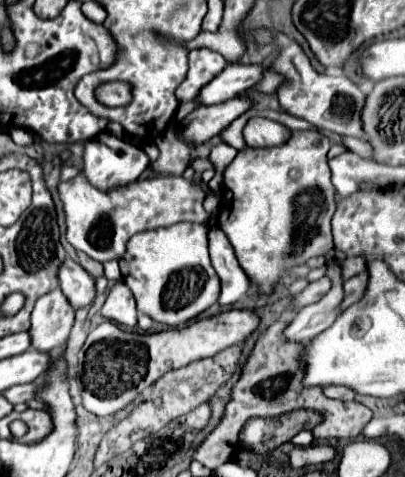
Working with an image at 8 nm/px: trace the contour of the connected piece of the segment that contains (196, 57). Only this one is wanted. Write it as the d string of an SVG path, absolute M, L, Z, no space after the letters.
M194 49L188 53L188 63L190 63L188 77L182 81L182 85L176 87L176 99L180 103L192 101L194 93L198 93L198 89L202 89L202 85L206 85L206 81L210 81L210 77L214 77L214 73L222 71L226 61L216 51Z

